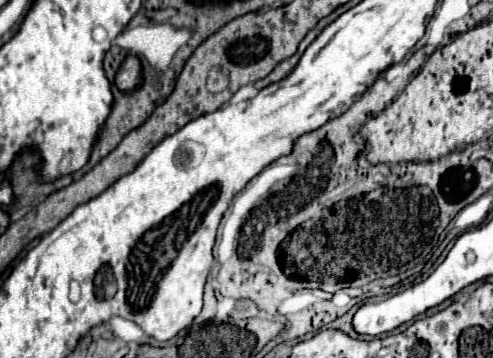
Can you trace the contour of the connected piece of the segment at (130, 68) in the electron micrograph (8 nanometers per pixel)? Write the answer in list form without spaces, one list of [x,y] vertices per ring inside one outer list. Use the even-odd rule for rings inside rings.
[[[128,55],[122,69],[116,75],[116,85],[122,91],[132,91],[136,85],[140,85],[140,61],[136,55]]]

